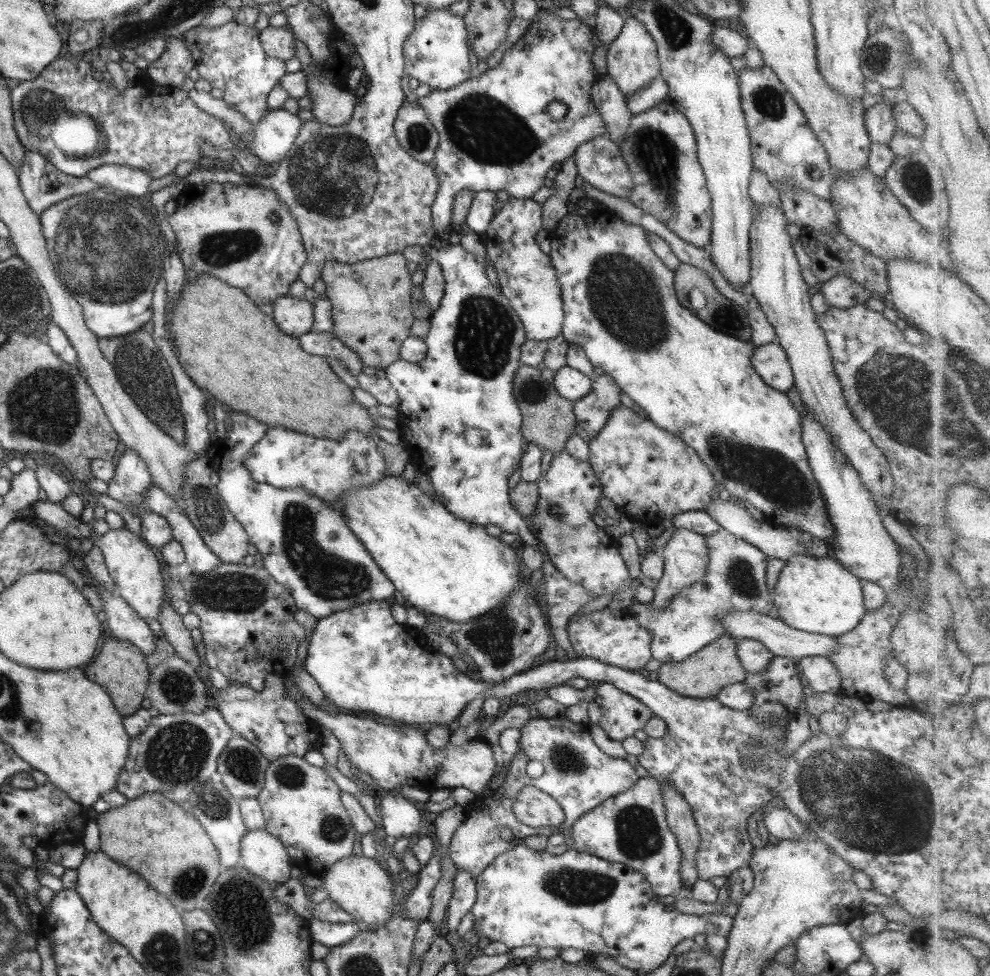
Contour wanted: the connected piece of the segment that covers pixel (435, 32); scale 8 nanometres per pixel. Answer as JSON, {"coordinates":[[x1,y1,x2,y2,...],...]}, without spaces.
{"coordinates":[[448,8,428,9,424,17,416,19,415,29,404,43,405,74,428,84,432,91,454,88,473,76,470,49,463,17]]}

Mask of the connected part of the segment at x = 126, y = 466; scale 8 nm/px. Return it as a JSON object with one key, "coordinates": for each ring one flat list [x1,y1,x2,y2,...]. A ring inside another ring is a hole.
{"coordinates":[[127,448,119,458,115,474,108,482,108,492,105,493,128,506,132,502,140,506,152,482,152,474,146,462,132,448]]}

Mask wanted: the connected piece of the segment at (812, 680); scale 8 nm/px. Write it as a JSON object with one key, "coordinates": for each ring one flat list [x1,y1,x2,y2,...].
{"coordinates":[[822,656,803,657,798,665,814,693,840,691,840,673,828,658]]}

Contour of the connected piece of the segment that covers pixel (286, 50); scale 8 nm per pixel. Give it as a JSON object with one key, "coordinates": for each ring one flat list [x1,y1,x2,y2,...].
{"coordinates":[[268,25,259,32,259,39,264,52,272,58,279,58,286,62,296,56,294,33,285,27]]}

